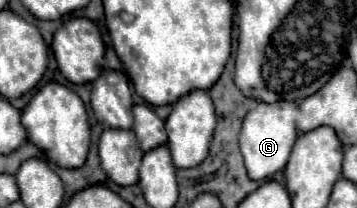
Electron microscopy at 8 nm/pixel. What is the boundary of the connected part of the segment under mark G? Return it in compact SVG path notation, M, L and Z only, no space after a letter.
M281 100L279 104L259 102L257 108L253 108L245 116L241 136L239 136L239 146L241 146L241 154L245 158L245 168L247 168L251 180L263 180L285 168L291 148L297 140L297 128L295 128L297 114L299 114L297 104L287 104L287 100Z

